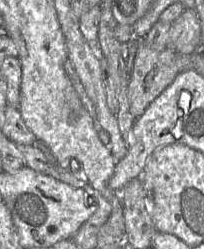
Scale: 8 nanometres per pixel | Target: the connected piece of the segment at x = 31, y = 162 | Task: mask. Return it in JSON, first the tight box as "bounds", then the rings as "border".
{"bounds":[16,144,88,188],"border":[[[16,144],[21,151],[27,167],[36,172],[51,176],[74,188],[84,188],[88,185],[86,180],[77,178],[71,171],[65,170],[55,162],[51,162],[47,156],[36,146]]]}

